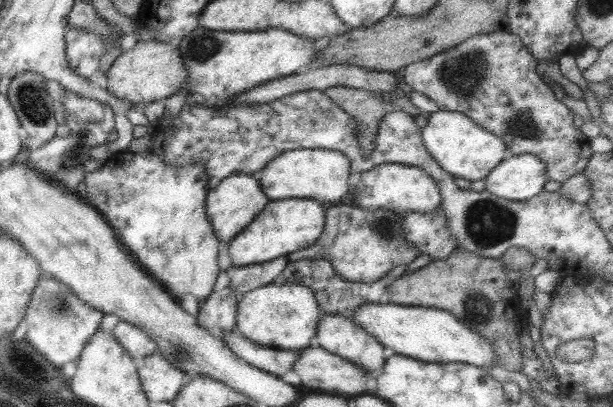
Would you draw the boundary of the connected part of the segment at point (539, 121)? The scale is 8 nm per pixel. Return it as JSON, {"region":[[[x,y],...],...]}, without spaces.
{"region":[[[496,30],[469,37],[429,59],[407,65],[403,68],[404,83],[418,93],[424,93],[440,110],[466,114],[490,133],[497,134],[506,142],[505,158],[524,153],[538,156],[545,165],[547,181],[562,183],[573,175],[585,173],[593,151],[590,149],[590,139],[574,125],[573,113],[556,98],[550,85],[541,78],[537,65],[539,61],[518,37],[506,30]]]}

